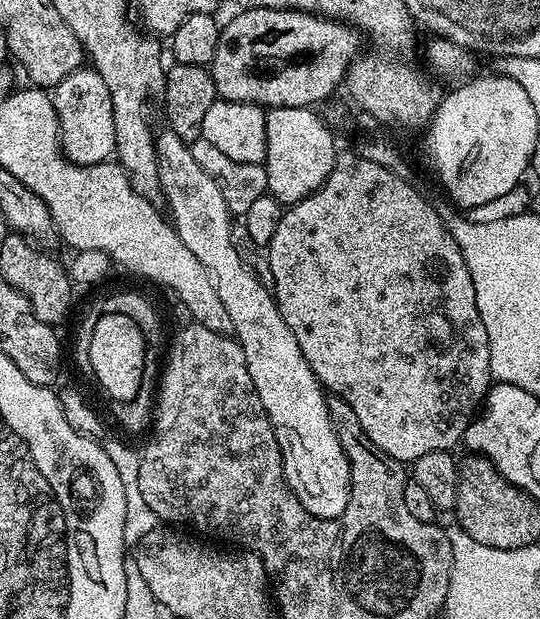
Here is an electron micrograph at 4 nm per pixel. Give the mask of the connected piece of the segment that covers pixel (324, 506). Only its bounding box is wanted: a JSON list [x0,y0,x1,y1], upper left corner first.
[155,129,353,519]

